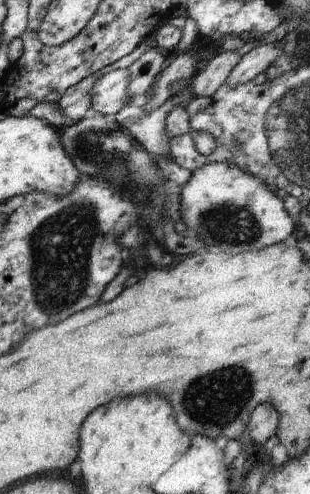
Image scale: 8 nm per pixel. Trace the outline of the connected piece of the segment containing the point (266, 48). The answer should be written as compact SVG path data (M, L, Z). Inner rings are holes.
M278 42L260 43L235 64L224 81L228 86L251 82L259 73L263 73L281 54Z

